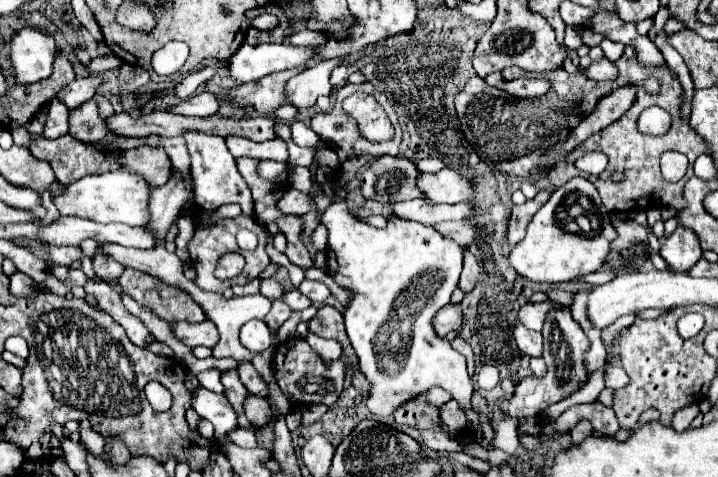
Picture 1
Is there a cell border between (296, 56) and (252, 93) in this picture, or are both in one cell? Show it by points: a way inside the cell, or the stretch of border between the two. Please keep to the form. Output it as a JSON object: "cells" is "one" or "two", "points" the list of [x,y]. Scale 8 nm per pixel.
{"cells":"two","points":[[240,84],[259,81],[262,77],[270,75],[270,73],[284,72],[295,68],[302,69]]}

